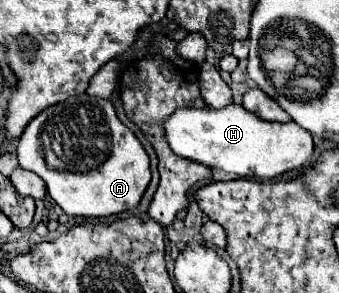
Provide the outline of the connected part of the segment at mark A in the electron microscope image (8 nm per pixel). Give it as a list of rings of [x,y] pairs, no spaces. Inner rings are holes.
[[[88,94],[68,98],[40,112],[26,126],[16,152],[20,166],[30,172],[36,172],[46,182],[52,200],[70,216],[96,218],[134,210],[150,184],[150,160],[140,140],[118,120],[110,100]]]

